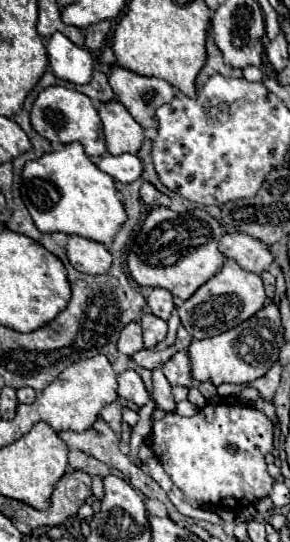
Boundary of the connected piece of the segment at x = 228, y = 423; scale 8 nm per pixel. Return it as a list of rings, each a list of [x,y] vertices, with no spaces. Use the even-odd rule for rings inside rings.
[[[207,403],[193,417],[181,417],[177,413],[167,413],[163,419],[153,423],[151,449],[155,457],[159,457],[167,475],[185,493],[185,499],[193,507],[227,503],[235,509],[241,509],[241,507],[249,507],[257,503],[261,497],[271,493],[273,479],[267,473],[265,455],[273,449],[273,423],[263,411],[255,409],[253,405]]]

